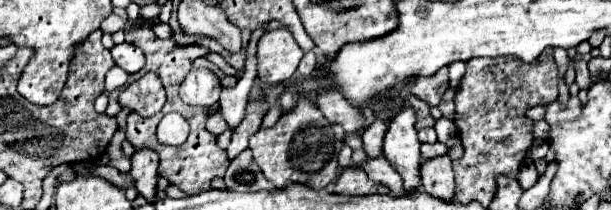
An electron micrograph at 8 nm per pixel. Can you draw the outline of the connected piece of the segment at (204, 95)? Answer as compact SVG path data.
M205 67L201 69L191 69L187 73L179 95L187 105L199 105L199 107L209 107L219 101L221 93L221 83L217 75Z

